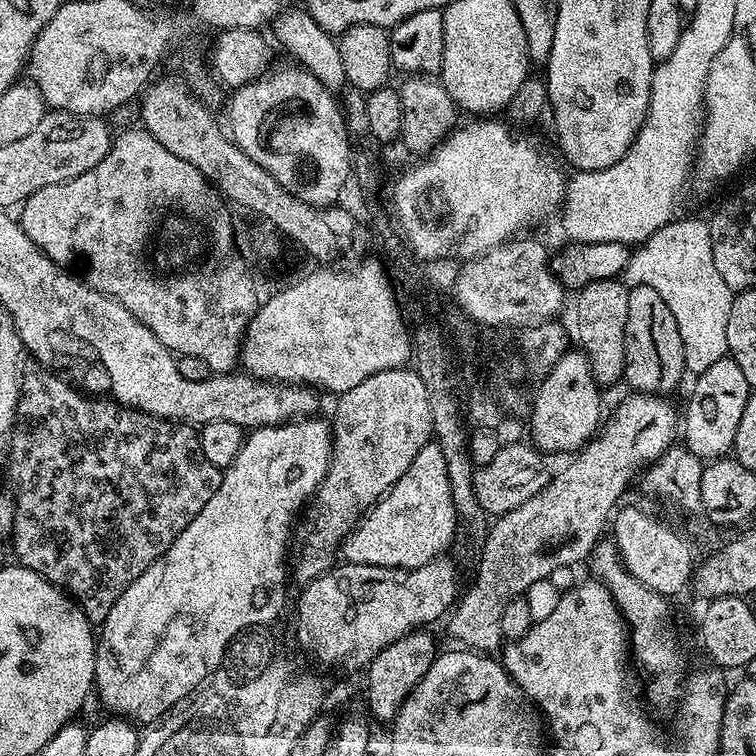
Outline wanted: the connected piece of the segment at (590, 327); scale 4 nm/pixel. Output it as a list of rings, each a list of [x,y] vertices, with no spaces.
[[[623,279],[603,280],[602,282],[590,282],[585,288],[579,289],[576,296],[576,336],[580,339],[579,351],[590,362],[590,370],[596,383],[601,386],[607,384],[620,384],[624,378],[624,367],[626,366],[626,313],[630,307],[628,297],[629,287]]]

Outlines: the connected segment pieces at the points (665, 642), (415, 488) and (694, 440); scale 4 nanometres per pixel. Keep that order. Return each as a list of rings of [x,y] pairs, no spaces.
[[[604,538],[597,544],[590,557],[591,575],[605,584],[614,598],[614,602],[624,615],[624,623],[630,629],[630,652],[644,672],[652,681],[648,684],[648,696],[656,704],[668,704],[679,701],[682,685],[686,680],[684,672],[684,652],[680,649],[680,640],[676,637],[676,628],[672,625],[672,612],[668,609],[669,597],[650,590],[642,582],[638,582],[626,570],[620,560],[620,551],[616,549],[615,539]]]
[[[429,442],[418,450],[410,470],[398,478],[387,494],[365,512],[342,545],[342,556],[350,564],[383,568],[421,568],[443,557],[452,547],[456,534],[456,511],[450,498],[442,450]]]
[[[726,355],[705,372],[699,373],[692,384],[688,405],[682,408],[682,444],[702,462],[724,458],[732,452],[734,434],[738,434],[738,422],[746,406],[750,389],[738,362]]]

